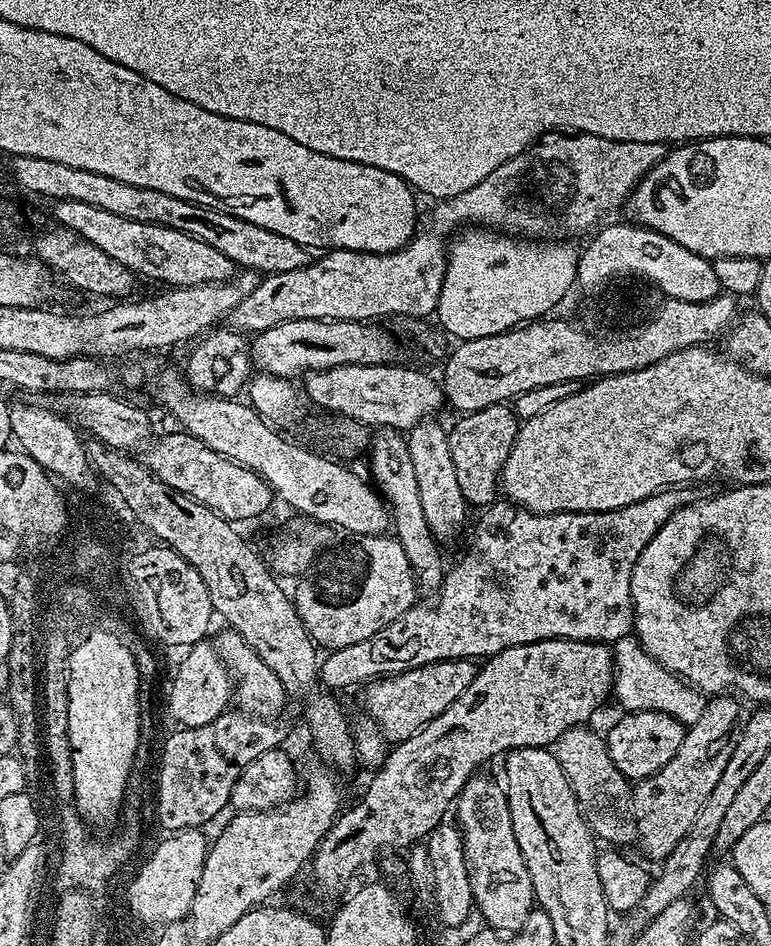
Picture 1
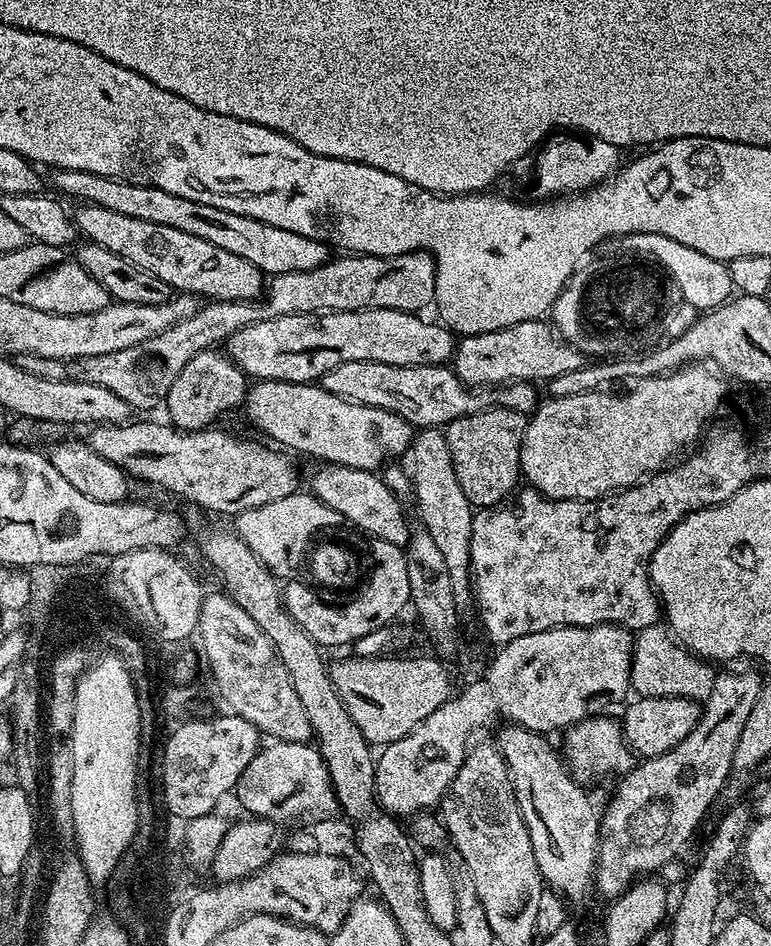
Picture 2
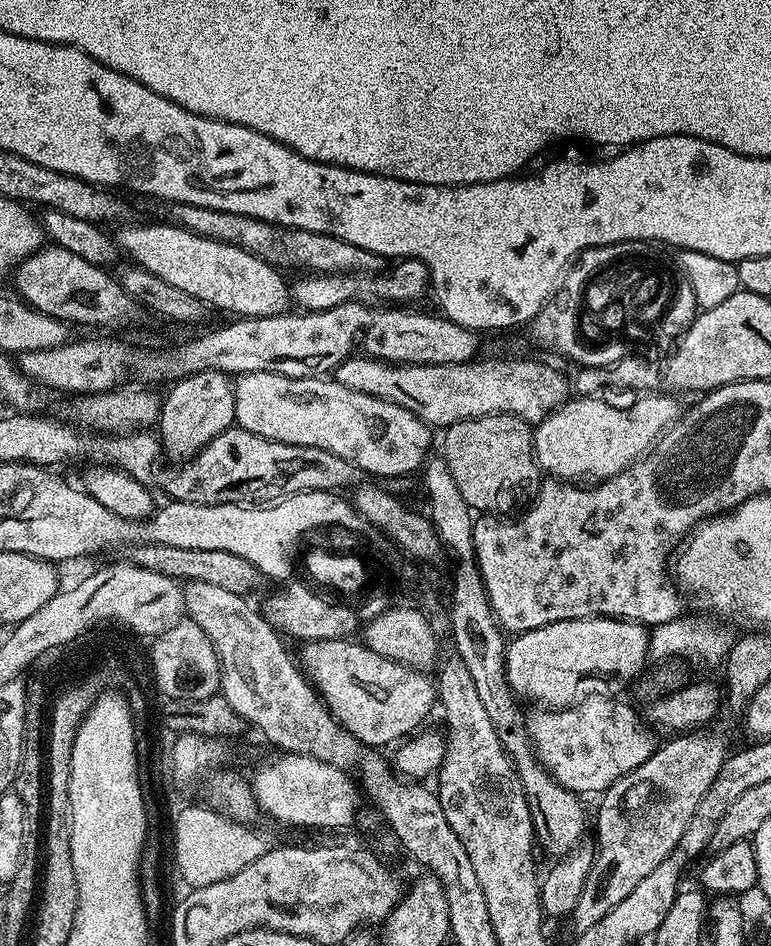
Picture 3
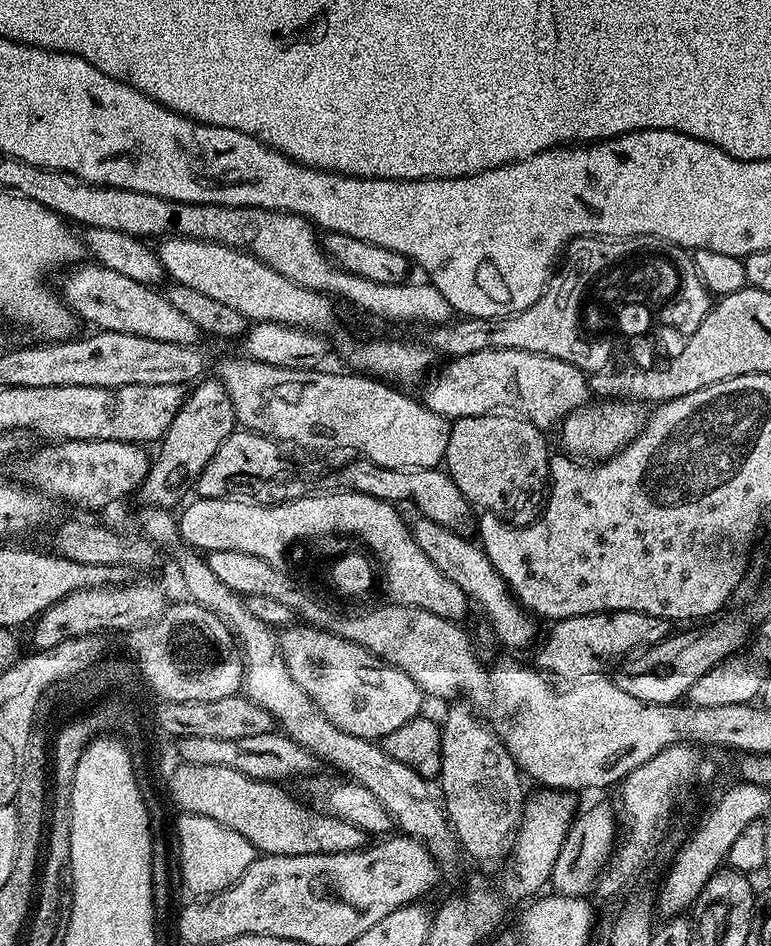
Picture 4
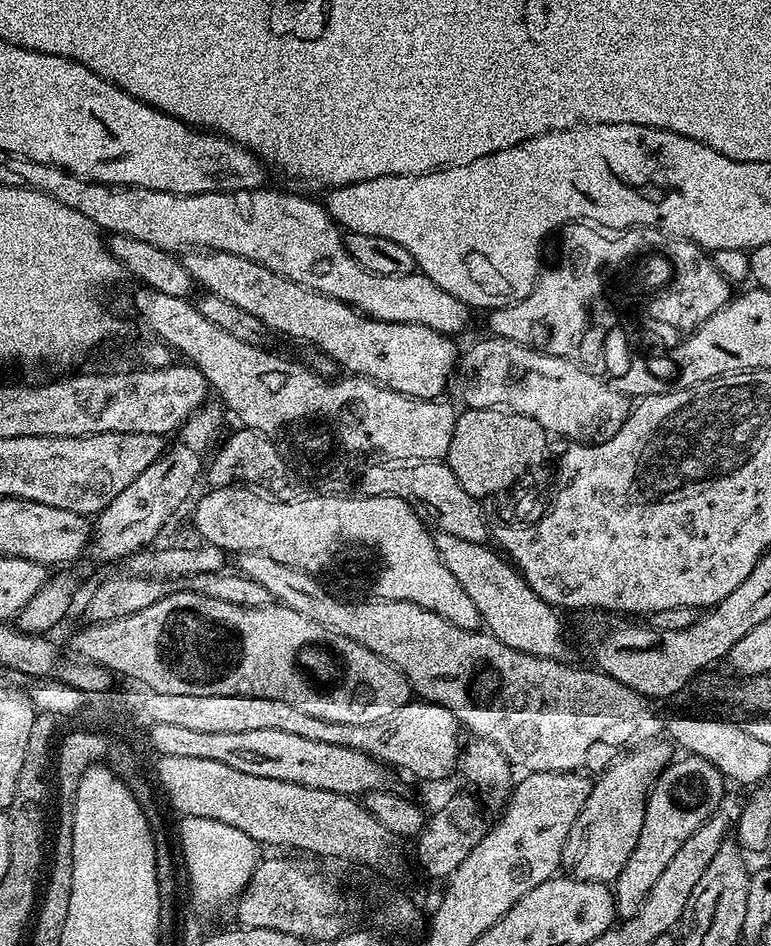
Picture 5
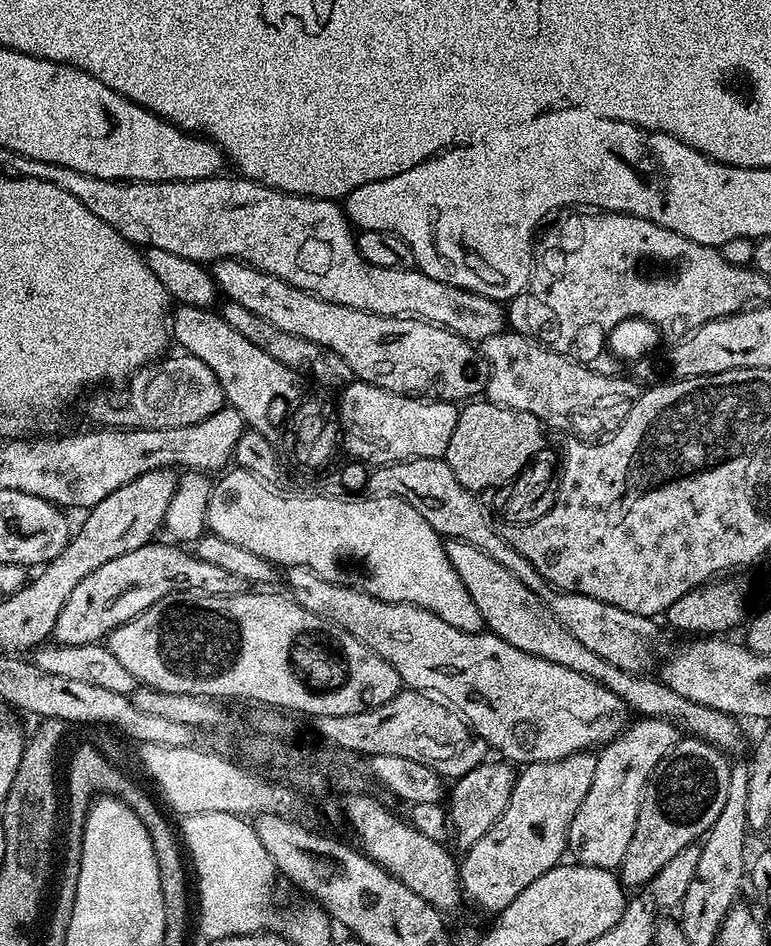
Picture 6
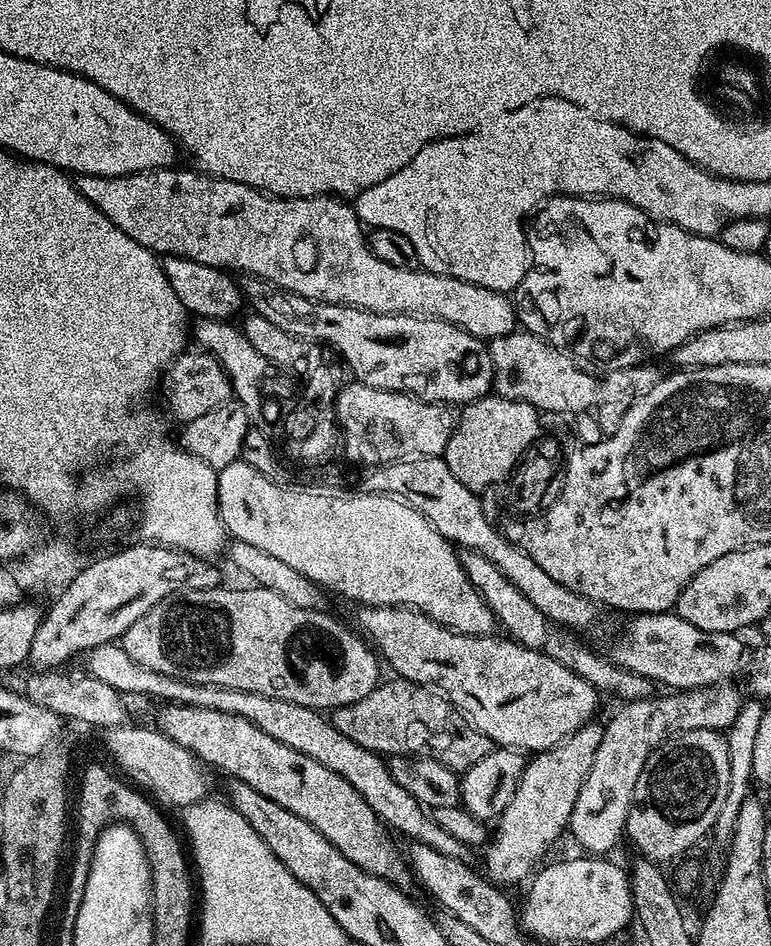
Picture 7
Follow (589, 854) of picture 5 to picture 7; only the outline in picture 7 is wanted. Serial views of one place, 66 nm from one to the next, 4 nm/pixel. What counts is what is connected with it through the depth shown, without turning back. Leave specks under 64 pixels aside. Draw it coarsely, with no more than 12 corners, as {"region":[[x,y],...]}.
{"region":[[712,684],[623,703],[569,820],[591,855],[627,829],[653,750],[725,731],[744,698]]}

